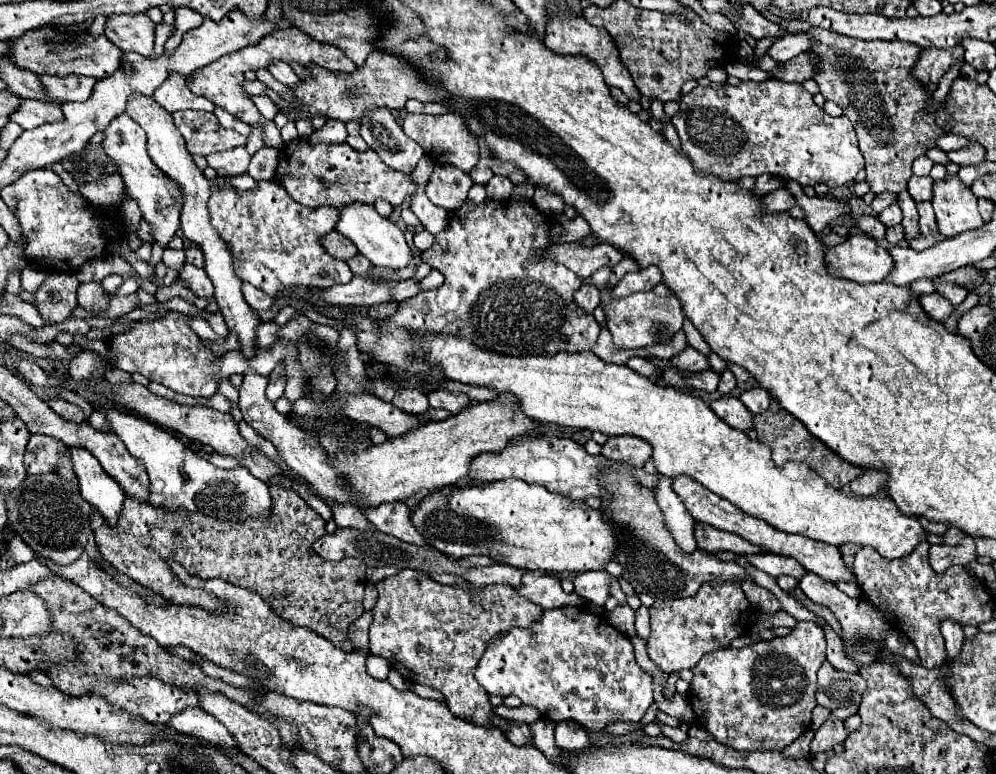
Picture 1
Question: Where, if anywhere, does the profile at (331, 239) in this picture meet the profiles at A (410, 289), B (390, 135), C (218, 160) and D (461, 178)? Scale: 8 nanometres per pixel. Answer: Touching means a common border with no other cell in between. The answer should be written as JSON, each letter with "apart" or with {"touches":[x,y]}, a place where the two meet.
{"A":"apart","B":"apart","C":"apart","D":"apart"}

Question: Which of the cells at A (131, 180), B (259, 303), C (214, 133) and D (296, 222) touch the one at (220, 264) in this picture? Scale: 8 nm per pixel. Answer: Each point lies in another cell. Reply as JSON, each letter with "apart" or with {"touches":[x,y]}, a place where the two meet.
{"A":{"touches":[158,166]},"B":{"touches":[245,299]},"C":{"touches":[181,135]},"D":{"touches":[222,239]}}

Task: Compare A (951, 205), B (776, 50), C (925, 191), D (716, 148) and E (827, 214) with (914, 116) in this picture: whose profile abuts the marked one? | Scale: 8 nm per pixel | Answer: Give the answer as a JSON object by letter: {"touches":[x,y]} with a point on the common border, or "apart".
{"A":"apart","B":{"touches":[810,41]},"C":{"touches":[907,181]},"D":{"touches":[857,138]},"E":"apart"}

